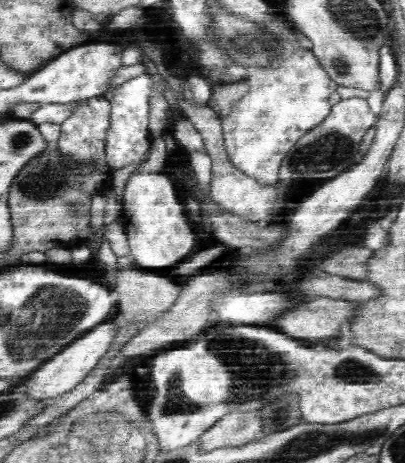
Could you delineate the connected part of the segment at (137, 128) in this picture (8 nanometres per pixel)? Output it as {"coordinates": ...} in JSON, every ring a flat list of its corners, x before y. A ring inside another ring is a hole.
{"coordinates":[[149,73,136,76,112,90,112,102,109,117,109,128,105,137,105,157,107,165,111,170,124,168,128,164,144,164,146,154,150,152,153,137,148,130,148,116,150,116,150,98,154,90,164,91,164,82,154,82,154,78]]}

